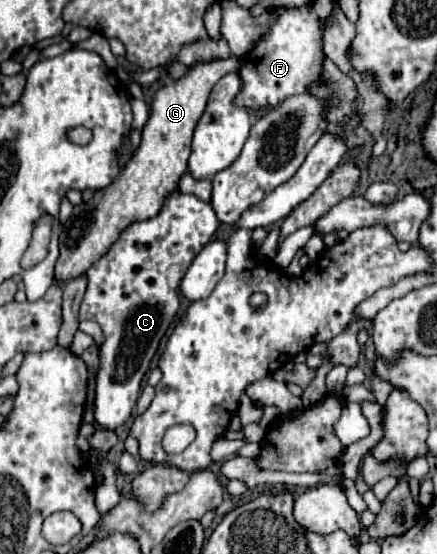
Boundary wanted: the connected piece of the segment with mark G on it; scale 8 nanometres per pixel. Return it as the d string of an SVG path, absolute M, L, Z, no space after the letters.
M238 56L198 62L190 66L184 76L156 90L148 122L142 128L140 146L134 152L134 156L124 164L124 168L110 186L96 190L90 202L74 206L72 216L64 224L60 240L60 258L56 262L54 272L56 280L66 282L84 274L96 260L100 260L100 256L106 254L108 246L116 242L120 230L124 230L128 222L152 218L158 214L164 196L178 188L178 180L188 168L192 134L200 116L204 114L212 86L224 74L230 72L240 72Z

